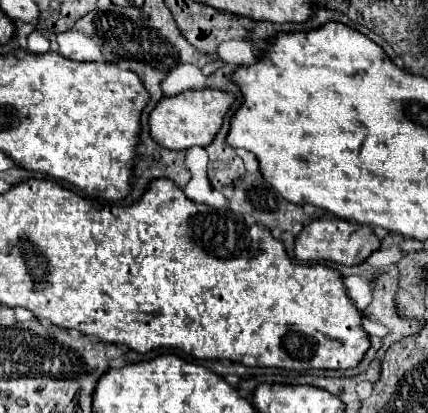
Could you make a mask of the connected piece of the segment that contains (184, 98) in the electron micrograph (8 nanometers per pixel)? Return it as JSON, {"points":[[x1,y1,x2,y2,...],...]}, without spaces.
{"points":[[209,87,183,91,173,97,163,97,149,117,151,137,165,149,185,151,195,145,207,147,213,141,213,137,217,135,217,131,223,123,223,117,227,113,227,109,233,105,233,101,235,101,235,97,231,93,225,93,219,89,209,89]]}

